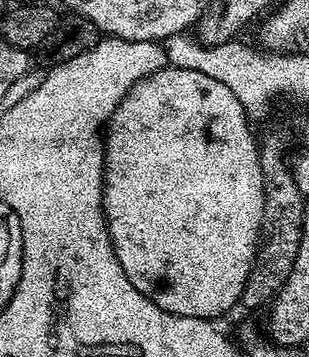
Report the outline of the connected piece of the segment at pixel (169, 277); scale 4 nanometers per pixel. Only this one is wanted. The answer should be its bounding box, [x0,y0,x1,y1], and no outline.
[104,65,264,321]

